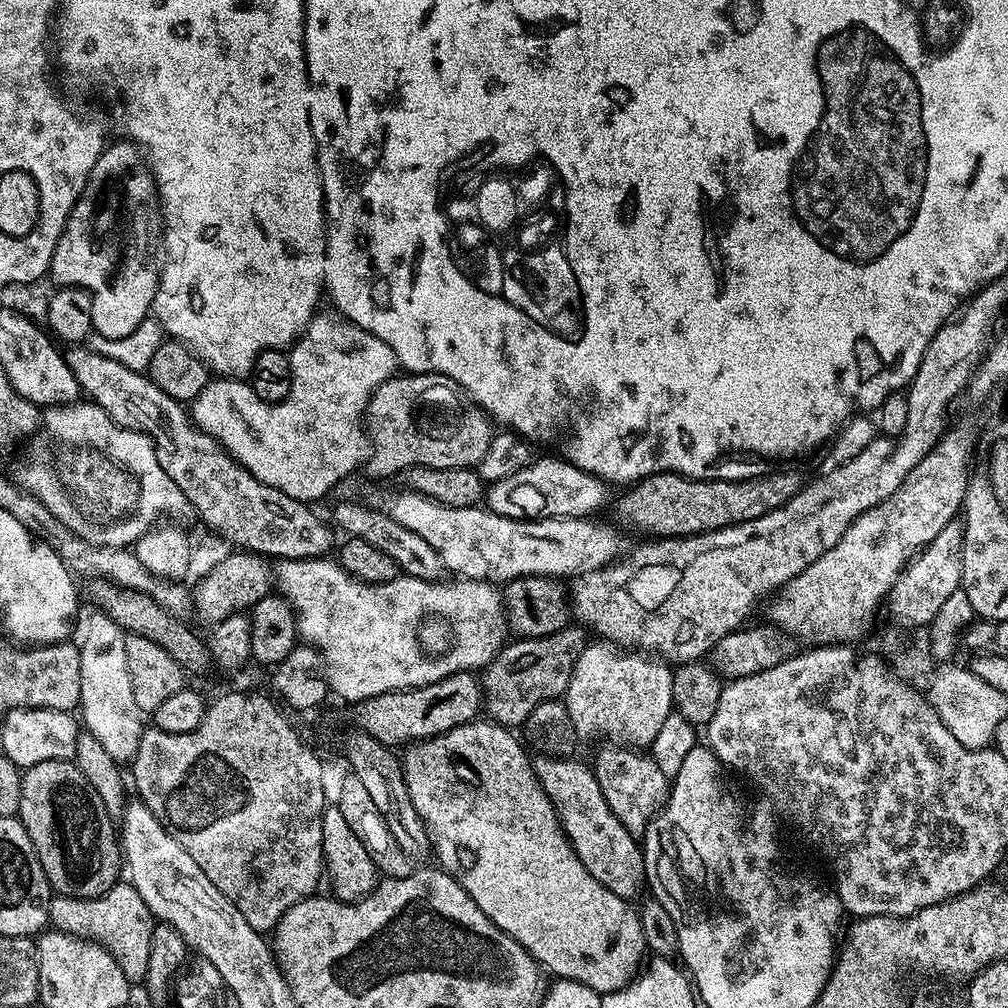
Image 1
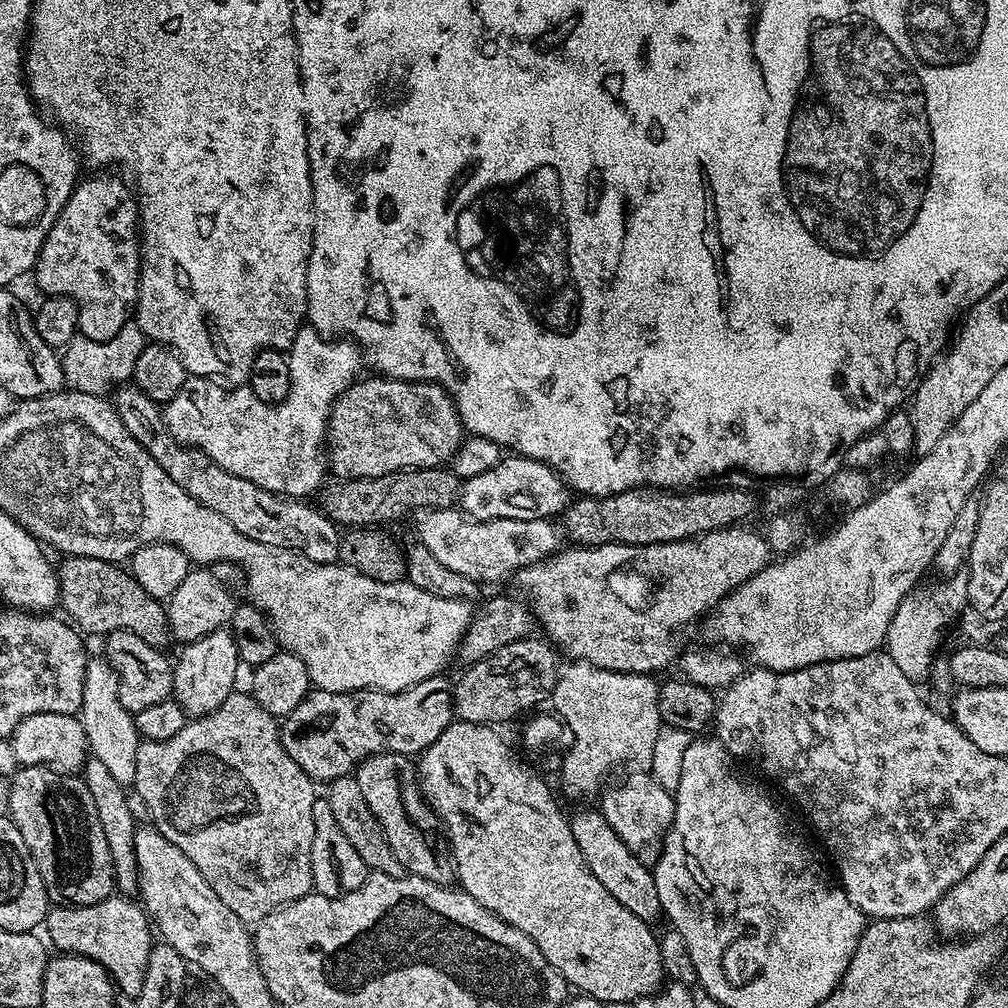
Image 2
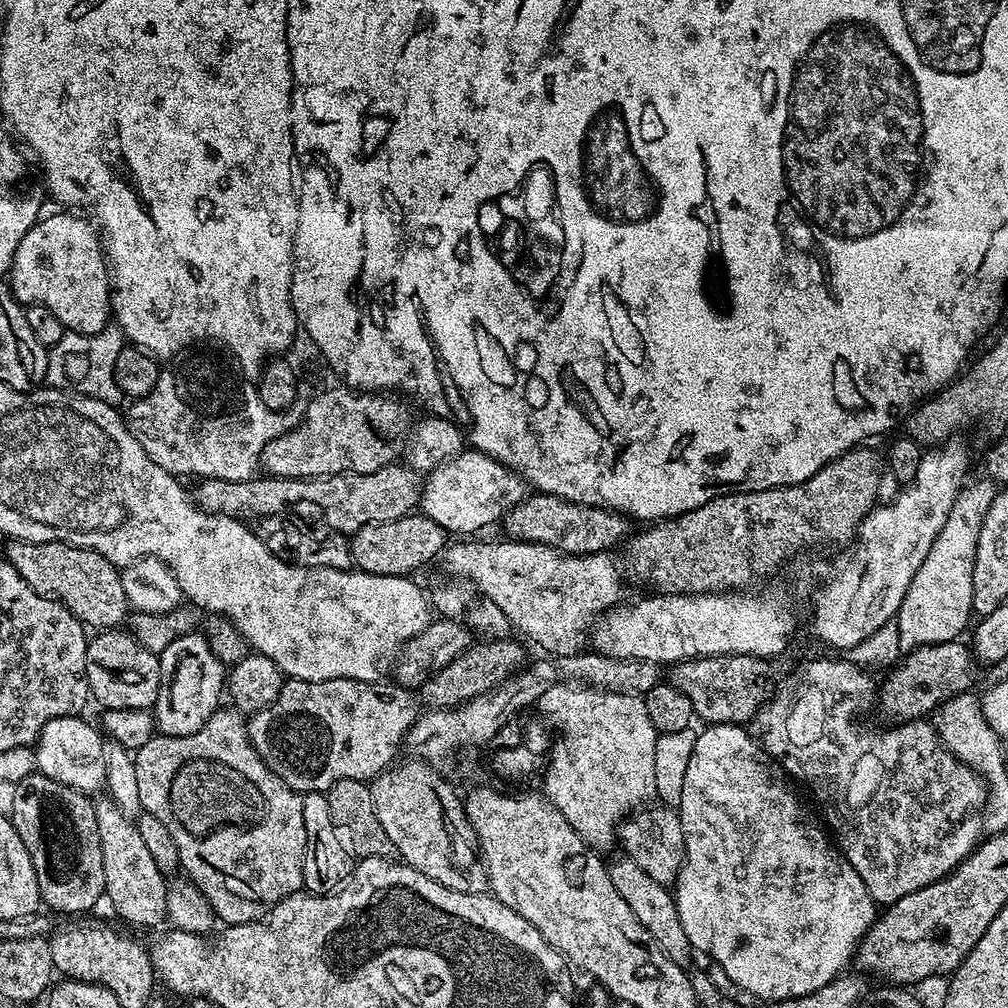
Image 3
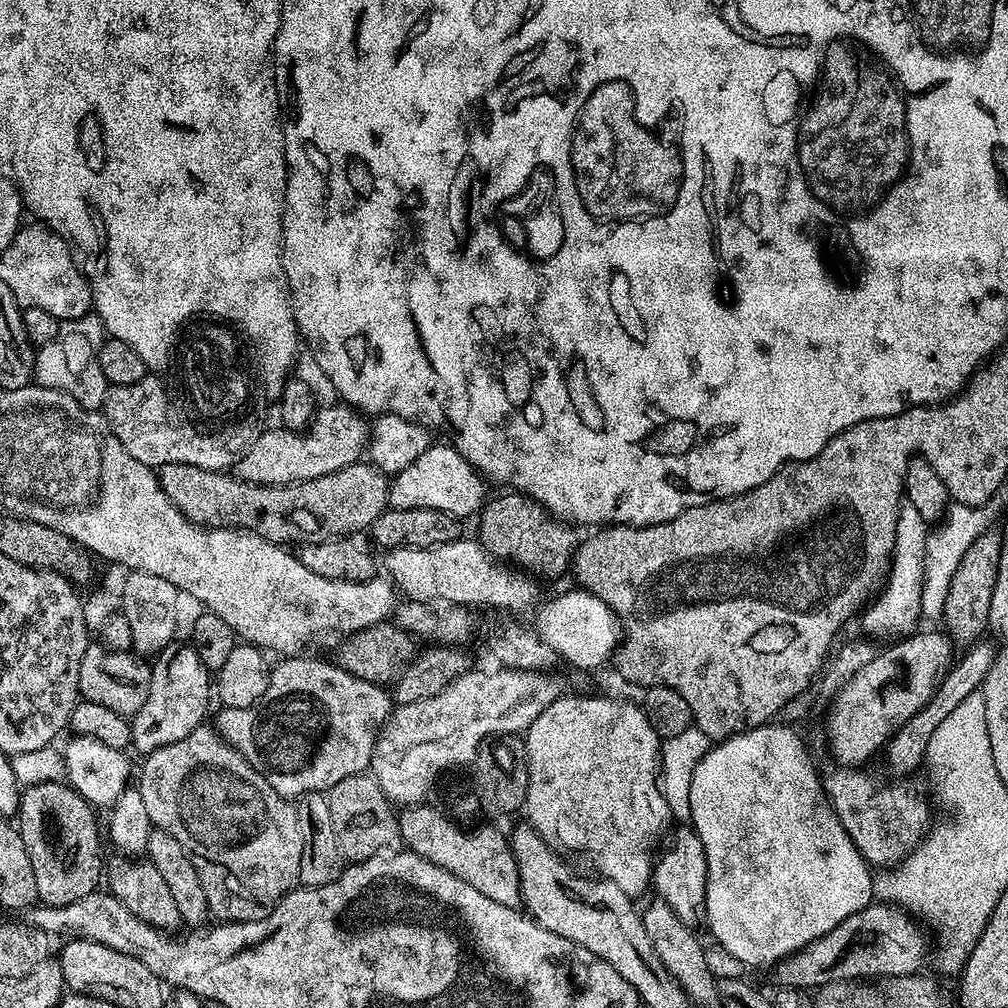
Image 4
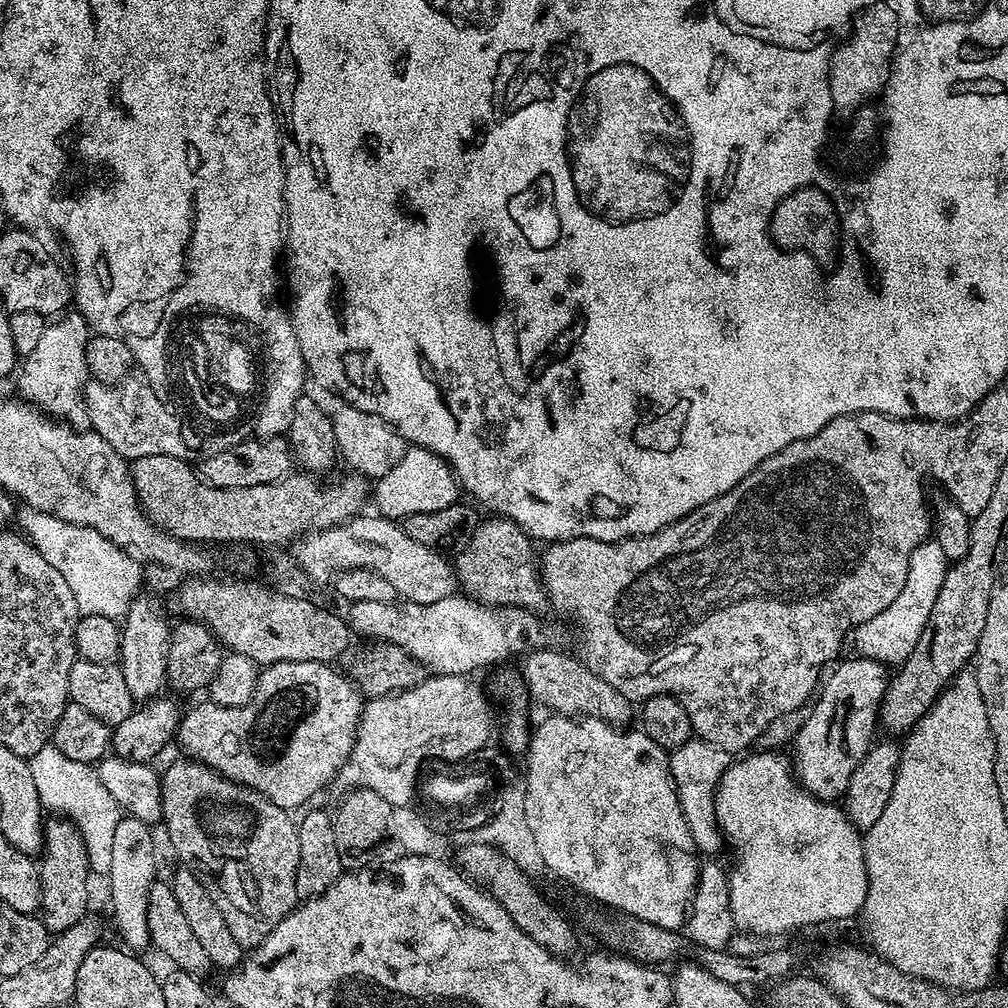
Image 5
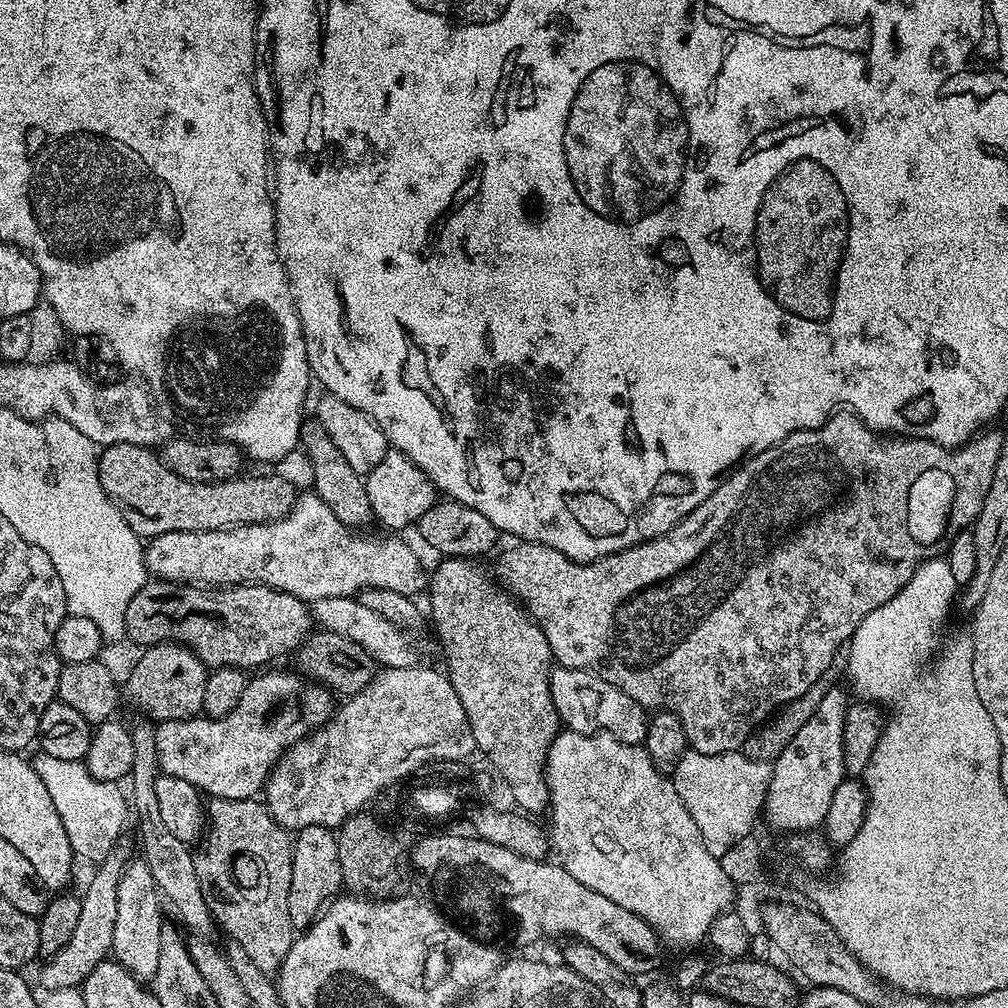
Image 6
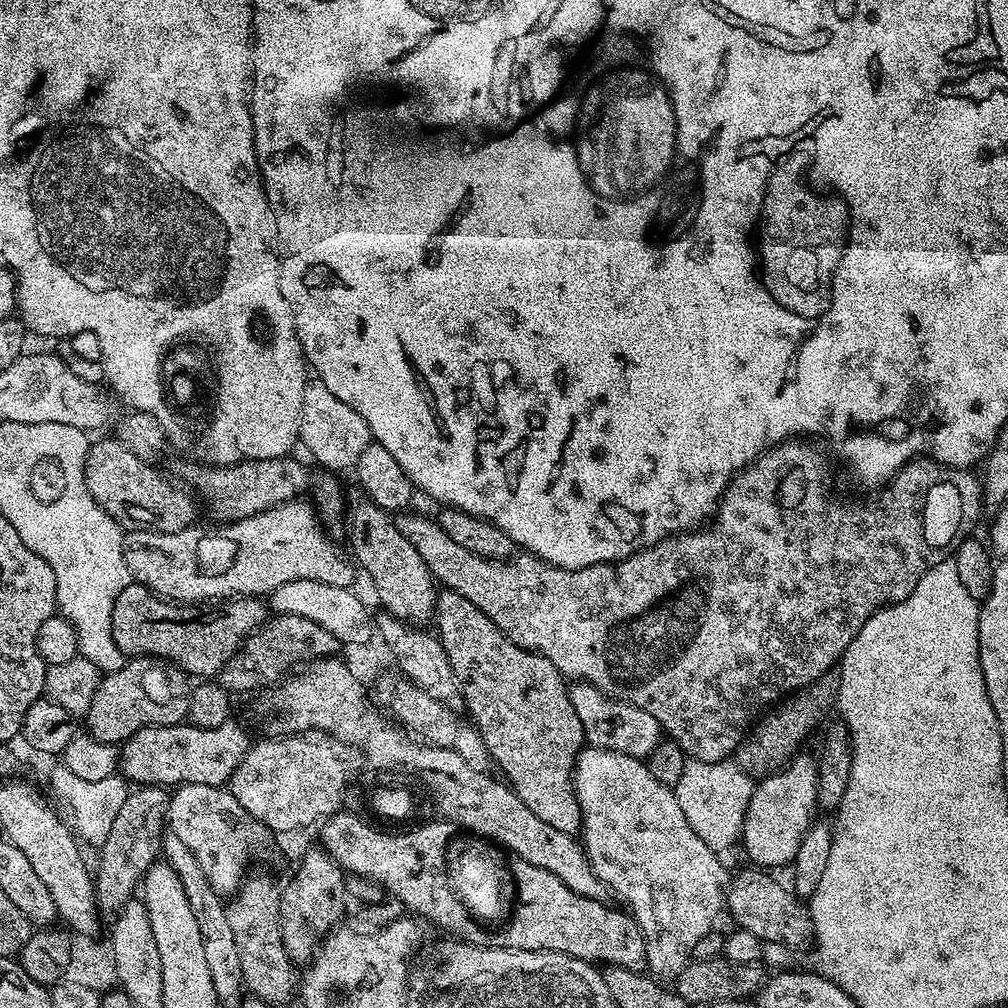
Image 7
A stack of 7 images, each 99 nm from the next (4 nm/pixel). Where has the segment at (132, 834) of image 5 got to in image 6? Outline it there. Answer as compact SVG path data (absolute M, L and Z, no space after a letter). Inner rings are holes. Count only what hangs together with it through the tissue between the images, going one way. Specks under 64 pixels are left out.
M143 858L129 859L124 865L124 873L118 882L118 915L114 921L114 942L111 955L141 982L153 980L158 970L158 950L162 950L162 930L165 925L162 919L160 920L160 904L162 905L162 897L154 882L154 874L150 874L150 866L146 866Z

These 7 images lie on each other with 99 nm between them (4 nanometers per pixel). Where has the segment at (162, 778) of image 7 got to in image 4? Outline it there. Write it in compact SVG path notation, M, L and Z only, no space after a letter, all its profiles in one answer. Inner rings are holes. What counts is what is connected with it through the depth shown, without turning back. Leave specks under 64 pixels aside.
M281 659L280 665L271 669L268 689L259 702L248 708L221 707L214 721L221 738L286 798L299 798L307 792L327 793L342 778L367 773L376 739L394 711L394 700L387 687L366 682L335 663L304 659Z

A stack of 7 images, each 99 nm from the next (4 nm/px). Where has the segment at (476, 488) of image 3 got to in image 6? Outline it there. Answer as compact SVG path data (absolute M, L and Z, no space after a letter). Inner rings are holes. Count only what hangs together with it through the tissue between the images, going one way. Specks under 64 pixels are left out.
M389 450L382 462L378 462L378 466L374 466L374 470L363 477L363 482L375 523L380 523L384 530L411 529L422 518L422 514L430 510L430 506L438 503L438 493L430 478L426 478L426 474L422 474L422 470L414 466L406 454L395 450Z

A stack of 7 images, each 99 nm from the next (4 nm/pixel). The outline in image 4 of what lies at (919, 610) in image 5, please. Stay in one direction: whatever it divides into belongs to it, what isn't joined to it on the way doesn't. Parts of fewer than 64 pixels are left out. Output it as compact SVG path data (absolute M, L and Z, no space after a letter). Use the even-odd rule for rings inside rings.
M905 503L900 509L900 517L896 523L896 540L892 543L890 567L887 569L888 585L885 586L884 593L877 598L876 604L872 605L864 616L864 628L870 635L896 638L901 634L911 633L917 627L915 624L918 623L920 615L923 564L929 533L930 524L923 520L914 506Z

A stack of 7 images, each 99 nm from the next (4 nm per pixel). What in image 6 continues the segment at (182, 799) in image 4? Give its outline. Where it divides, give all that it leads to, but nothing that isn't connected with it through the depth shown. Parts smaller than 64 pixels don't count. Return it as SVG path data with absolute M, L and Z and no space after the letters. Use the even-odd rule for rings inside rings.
M209 799L206 804L206 831L195 849L192 862L194 874L198 876L198 886L202 886L202 898L206 898L206 906L212 912L212 919L217 925L224 927L224 932L229 941L239 944L246 950L247 957L264 973L279 973L280 964L283 962L292 941L294 939L294 929L290 922L290 908L288 899L290 898L290 870L292 869L292 842L293 837L289 829L283 828L281 824L268 813L267 807L259 799L251 800L217 800Z

